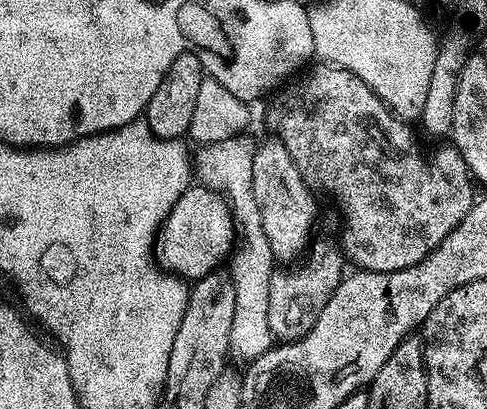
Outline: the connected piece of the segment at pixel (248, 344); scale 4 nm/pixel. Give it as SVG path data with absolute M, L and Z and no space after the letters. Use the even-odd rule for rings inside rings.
M250 135L222 139L220 143L201 146L192 157L192 169L200 176L201 184L215 189L225 196L234 215L240 244L233 250L228 269L236 287L236 309L232 315L230 351L242 363L249 363L264 355L275 344L276 338L268 327L268 283L274 274L276 262L272 247L268 247L268 235L260 223L260 207L256 207L256 195L252 195L252 159L256 141ZM198 172L198 173L197 173ZM242 245L242 246L241 246ZM234 261L234 262L233 262Z

